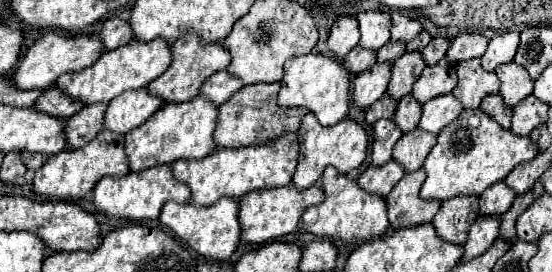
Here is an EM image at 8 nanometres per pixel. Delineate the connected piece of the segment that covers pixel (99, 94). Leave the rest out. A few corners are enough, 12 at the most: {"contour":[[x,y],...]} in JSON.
{"contour":[[161,39],[105,51],[91,67],[63,73],[57,87],[109,103],[147,87],[171,61]]}

